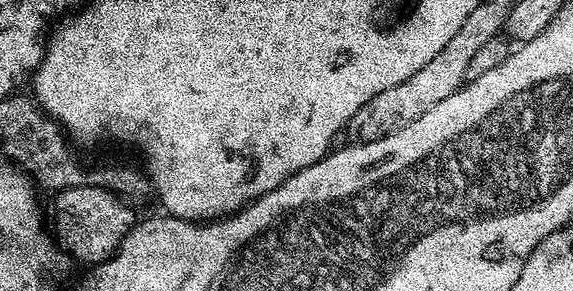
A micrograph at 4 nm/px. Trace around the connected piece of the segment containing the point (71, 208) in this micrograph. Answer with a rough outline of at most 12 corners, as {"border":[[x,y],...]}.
{"border":[[99,185],[55,192],[61,244],[99,265],[132,232],[125,200]]}

